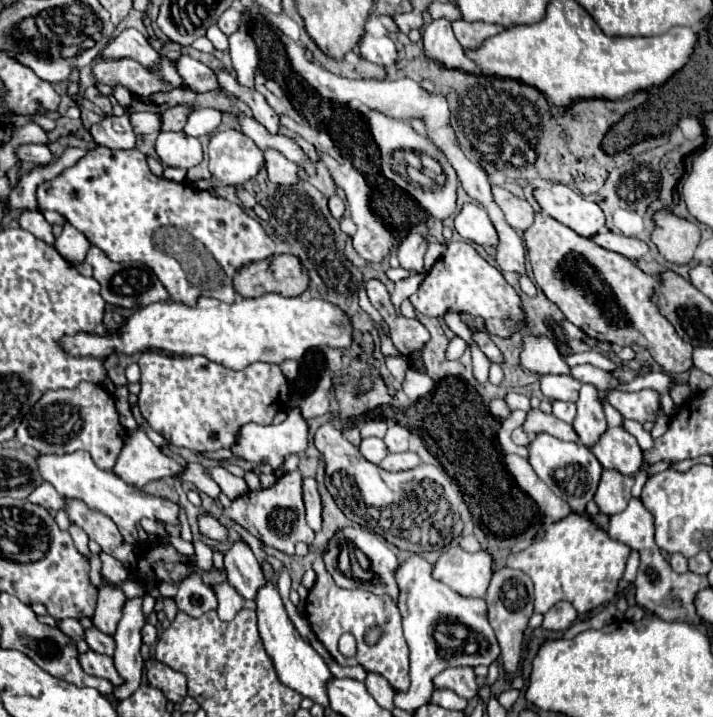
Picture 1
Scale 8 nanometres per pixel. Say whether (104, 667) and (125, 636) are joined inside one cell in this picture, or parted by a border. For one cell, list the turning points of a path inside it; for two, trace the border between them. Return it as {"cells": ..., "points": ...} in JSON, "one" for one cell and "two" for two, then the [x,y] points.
{"cells":"two","points":[[113,657],[114,666],[116,667],[117,673],[120,675],[122,681],[117,685],[113,685]]}

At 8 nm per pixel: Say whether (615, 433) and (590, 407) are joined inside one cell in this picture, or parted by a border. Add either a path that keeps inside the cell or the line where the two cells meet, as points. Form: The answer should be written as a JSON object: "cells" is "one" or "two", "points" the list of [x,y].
{"cells":"two","points":[[590,448],[600,441],[604,432],[608,429],[606,415],[599,399],[600,392]]}

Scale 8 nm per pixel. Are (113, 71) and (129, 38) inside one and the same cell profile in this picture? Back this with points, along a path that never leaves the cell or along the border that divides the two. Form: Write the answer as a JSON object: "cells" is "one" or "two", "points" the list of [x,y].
{"cells":"two","points":[[113,60],[131,58],[132,60],[136,60],[136,62],[139,62],[144,68],[149,68],[151,71],[157,72],[161,68],[161,58]]}

